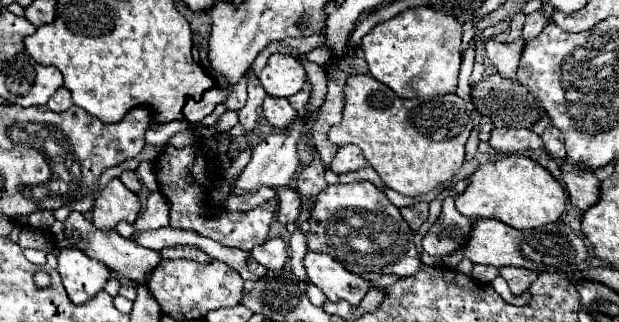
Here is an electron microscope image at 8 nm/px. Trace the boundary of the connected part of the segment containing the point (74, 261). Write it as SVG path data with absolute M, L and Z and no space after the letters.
M64 247L58 253L58 273L62 275L68 297L76 305L90 301L98 291L104 289L110 277L104 263L88 259L88 255L76 247Z

